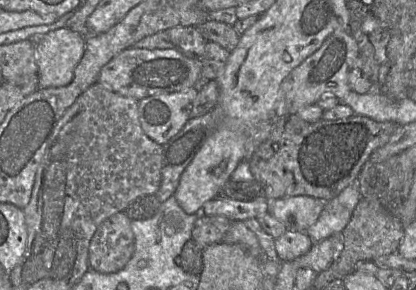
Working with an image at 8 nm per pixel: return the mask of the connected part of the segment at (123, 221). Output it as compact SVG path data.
M119 212L100 224L90 241L90 268L109 274L125 267L135 250L131 221L124 212Z

